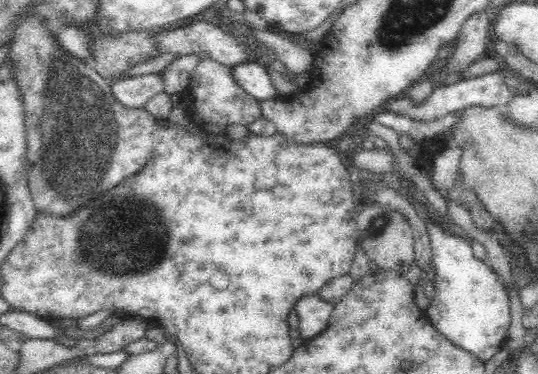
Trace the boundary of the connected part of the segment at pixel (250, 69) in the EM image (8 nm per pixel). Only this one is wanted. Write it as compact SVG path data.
M253 62L235 65L235 77L242 88L260 102L280 98L264 65Z

